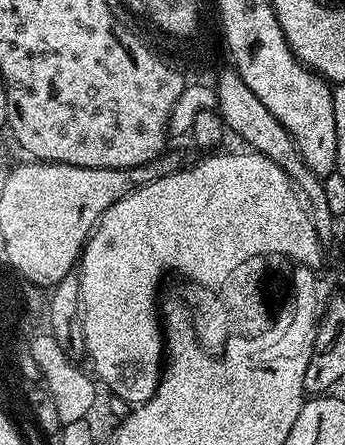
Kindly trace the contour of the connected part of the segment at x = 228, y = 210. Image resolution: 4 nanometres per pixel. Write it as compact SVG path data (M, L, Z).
M221 152L202 156L205 158L194 169L178 168L157 182L147 183L126 194L106 210L81 250L79 313L83 318L83 349L86 354L89 352L96 380L104 388L106 385L112 396L123 399L132 407L152 399L161 381L163 325L159 320L157 288L161 285L161 276L168 269L178 269L197 287L216 287L243 262L265 259L268 253L286 257L297 267L320 270L323 243L319 235L315 235L315 227L311 227L305 205L287 175L279 171L271 159L258 153Z

